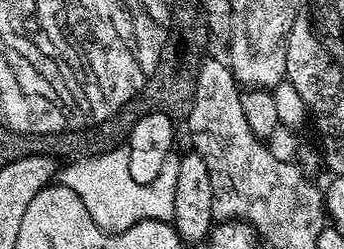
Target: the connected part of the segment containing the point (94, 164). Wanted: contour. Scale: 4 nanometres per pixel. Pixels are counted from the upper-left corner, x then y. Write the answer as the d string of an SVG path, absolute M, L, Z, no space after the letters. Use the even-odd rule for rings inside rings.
M111 151L82 155L79 161L63 168L60 173L61 184L68 186L88 207L94 222L106 233L123 233L141 221L166 219L166 205L176 203L176 171L178 167L162 165L162 176L154 180L153 185L138 185L130 177L129 152ZM66 169L66 170L65 170Z

